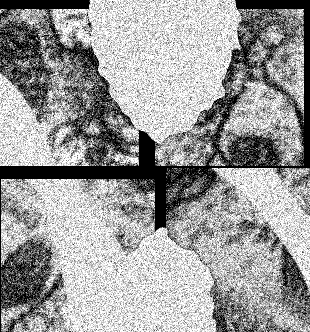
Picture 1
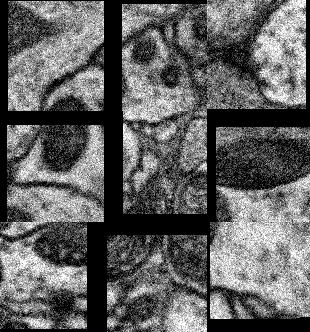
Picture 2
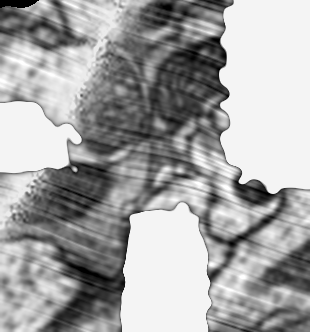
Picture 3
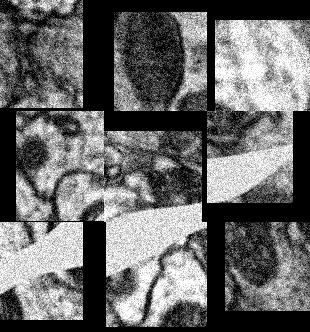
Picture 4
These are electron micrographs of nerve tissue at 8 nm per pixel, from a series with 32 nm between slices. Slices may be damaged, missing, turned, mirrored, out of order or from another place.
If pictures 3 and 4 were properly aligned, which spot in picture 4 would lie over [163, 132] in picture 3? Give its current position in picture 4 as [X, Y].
[155, 166]

